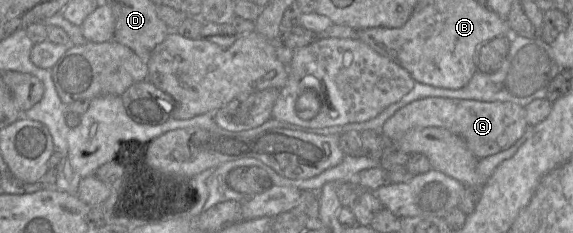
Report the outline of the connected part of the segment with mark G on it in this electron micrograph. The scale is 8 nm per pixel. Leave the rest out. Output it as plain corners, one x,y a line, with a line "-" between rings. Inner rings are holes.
428,97
411,102
399,109
383,125
381,132
389,140
400,139
415,128
439,127
460,136
477,159
511,147
528,127
525,107
511,102

